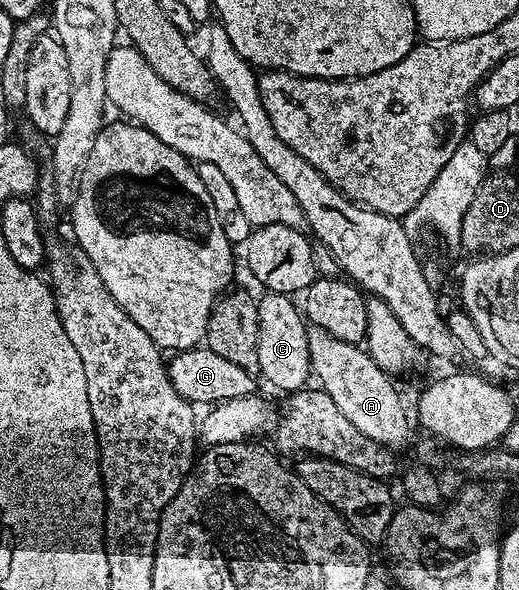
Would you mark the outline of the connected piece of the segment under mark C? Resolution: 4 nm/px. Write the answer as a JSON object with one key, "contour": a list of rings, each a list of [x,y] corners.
{"contour":[[[265,292],[259,298],[260,334],[258,335],[258,373],[265,377],[276,389],[284,389],[285,394],[295,393],[305,388],[310,381],[312,364],[308,358],[308,330],[305,318],[291,296],[287,293]]]}

